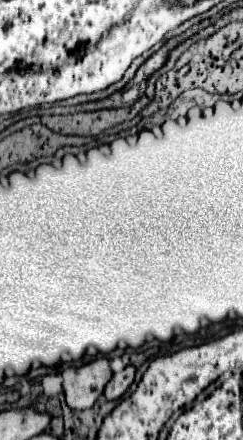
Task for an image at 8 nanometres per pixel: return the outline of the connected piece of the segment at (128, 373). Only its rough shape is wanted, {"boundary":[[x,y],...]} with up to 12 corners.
{"boundary":[[134,366],[116,372],[104,388],[106,400],[126,394],[136,374]]}

